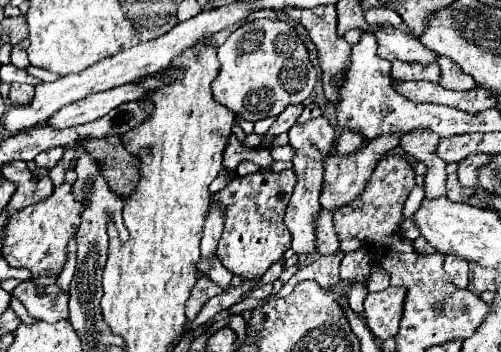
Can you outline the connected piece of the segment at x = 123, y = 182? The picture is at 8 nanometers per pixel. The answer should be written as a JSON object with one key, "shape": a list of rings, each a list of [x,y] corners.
{"shape":[[[106,137],[106,139],[90,139],[82,141],[82,145],[100,161],[102,175],[106,177],[110,189],[118,191],[122,197],[128,197],[130,191],[138,187],[140,181],[140,161],[138,157],[130,155],[120,145],[120,137]]]}

